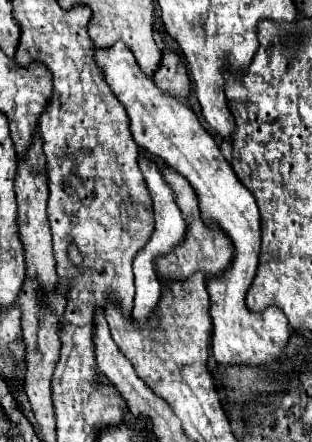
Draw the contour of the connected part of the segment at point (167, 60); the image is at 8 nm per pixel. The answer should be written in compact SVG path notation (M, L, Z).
M166 47L162 51L162 61L160 61L152 79L168 95L188 97L188 91L190 91L188 71L186 71L186 65L182 63L180 55L174 49Z

